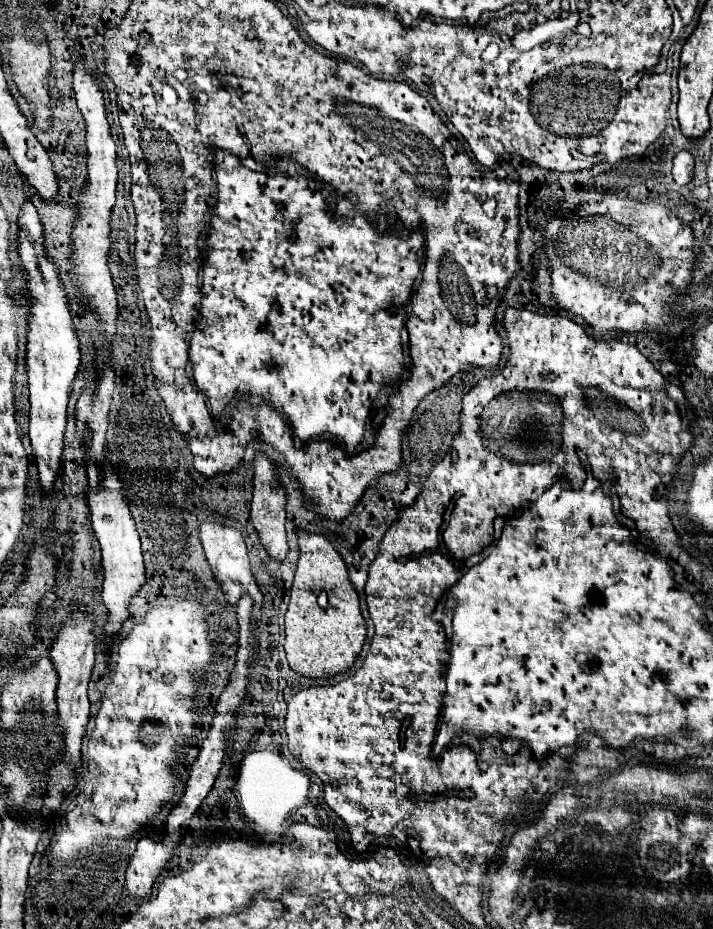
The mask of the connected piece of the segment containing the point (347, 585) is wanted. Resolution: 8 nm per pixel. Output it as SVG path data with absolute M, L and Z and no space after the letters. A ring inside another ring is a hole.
M296 528L300 558L292 584L290 606L286 612L286 642L284 650L290 666L308 678L326 678L336 672L348 670L362 650L366 640L366 624L360 614L360 600L350 582L348 568L322 534L310 534ZM326 590L328 604L318 604L318 594Z

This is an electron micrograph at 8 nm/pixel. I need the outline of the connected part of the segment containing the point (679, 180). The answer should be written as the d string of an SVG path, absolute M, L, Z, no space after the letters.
M680 150L674 156L674 180L676 184L686 184L692 178L692 170L694 170L694 156L688 150Z

